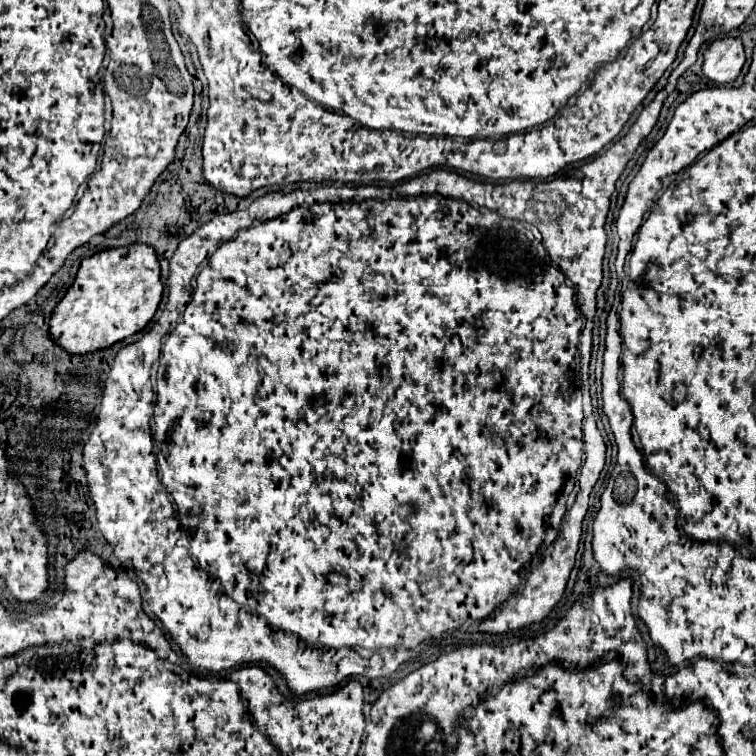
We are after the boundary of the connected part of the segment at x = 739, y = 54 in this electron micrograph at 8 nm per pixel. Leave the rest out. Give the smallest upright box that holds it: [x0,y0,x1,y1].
[704,38,744,84]

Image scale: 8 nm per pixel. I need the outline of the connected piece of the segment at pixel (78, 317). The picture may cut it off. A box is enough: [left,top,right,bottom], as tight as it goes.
[48,244,162,354]

